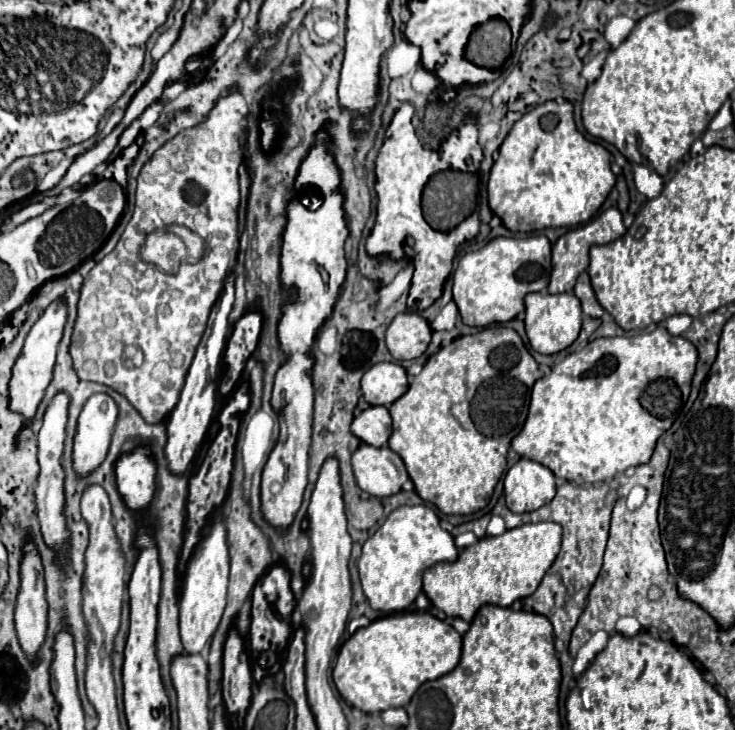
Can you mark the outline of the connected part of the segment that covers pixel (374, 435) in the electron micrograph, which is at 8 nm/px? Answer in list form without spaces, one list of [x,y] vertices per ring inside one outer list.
[[[375,405],[365,409],[353,419],[351,425],[353,435],[357,435],[363,443],[369,443],[373,447],[387,445],[387,439],[391,435],[391,415],[389,409],[383,405]]]

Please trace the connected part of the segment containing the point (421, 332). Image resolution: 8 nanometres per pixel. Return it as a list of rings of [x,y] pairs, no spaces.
[[[405,311],[405,313],[399,313],[389,325],[385,341],[391,355],[397,361],[415,359],[427,349],[431,341],[431,333],[433,331],[427,319],[423,319],[419,313]]]

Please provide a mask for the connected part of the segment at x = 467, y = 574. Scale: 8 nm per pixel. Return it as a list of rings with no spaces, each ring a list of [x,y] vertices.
[[[541,521],[541,523],[525,523],[515,529],[507,529],[503,535],[497,537],[483,537],[475,545],[461,551],[459,559],[453,563],[437,563],[429,567],[423,573],[423,591],[429,597],[429,601],[445,611],[449,617],[461,617],[465,621],[471,621],[479,607],[483,605],[499,605],[499,607],[511,607],[513,601],[529,597],[539,587],[543,575],[553,565],[555,557],[561,549],[561,525],[553,521]]]

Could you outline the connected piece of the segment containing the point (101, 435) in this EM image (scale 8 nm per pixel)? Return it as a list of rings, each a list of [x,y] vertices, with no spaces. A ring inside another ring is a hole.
[[[95,393],[83,407],[77,423],[73,467],[79,475],[97,469],[109,449],[119,407],[107,393]]]

